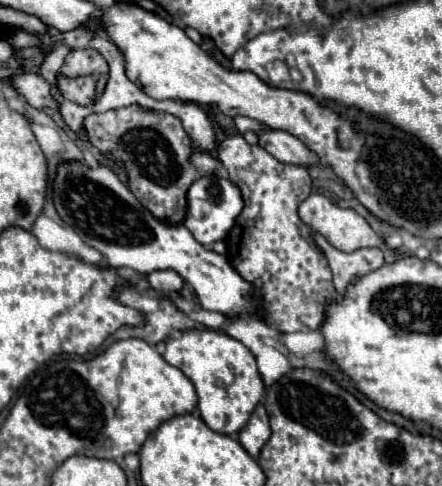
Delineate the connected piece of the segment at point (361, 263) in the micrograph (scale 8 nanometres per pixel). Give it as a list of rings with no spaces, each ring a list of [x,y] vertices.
[[[311,231],[313,241],[323,249],[331,273],[333,273],[333,285],[339,295],[345,295],[347,285],[363,273],[369,273],[373,269],[379,269],[383,265],[383,251],[381,249],[357,249],[353,253],[343,253],[335,247],[331,247],[323,235]]]

